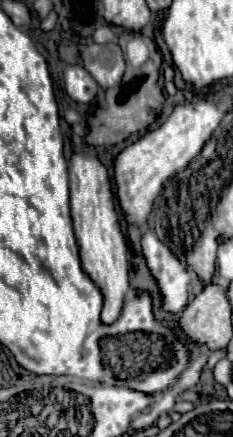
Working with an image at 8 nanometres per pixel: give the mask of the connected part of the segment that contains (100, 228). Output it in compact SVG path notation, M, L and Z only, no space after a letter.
M75 154L69 160L69 190L71 190L71 218L75 236L79 240L79 254L83 270L103 288L103 322L111 324L119 316L119 308L129 292L129 264L127 244L119 226L119 214L113 202L111 180L105 164L97 156Z

